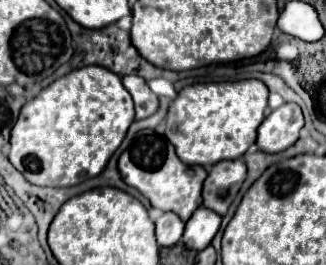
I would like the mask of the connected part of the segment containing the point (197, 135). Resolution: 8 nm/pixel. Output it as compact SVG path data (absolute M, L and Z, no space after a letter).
M259 79L195 83L183 87L167 111L165 137L175 145L177 157L189 165L215 165L223 159L239 159L255 143L257 127L267 109L267 87Z

